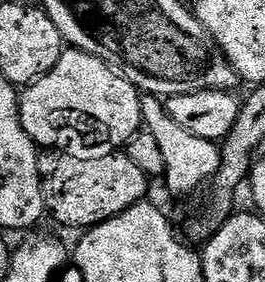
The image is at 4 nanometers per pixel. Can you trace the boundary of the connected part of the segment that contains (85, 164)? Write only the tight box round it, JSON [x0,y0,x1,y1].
[38,149,150,229]

